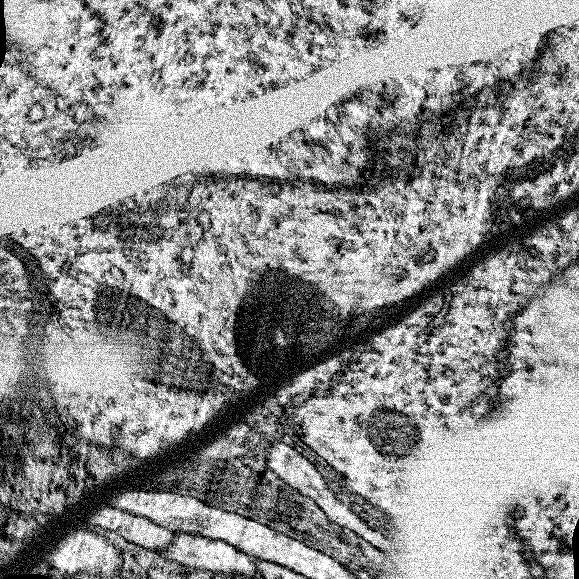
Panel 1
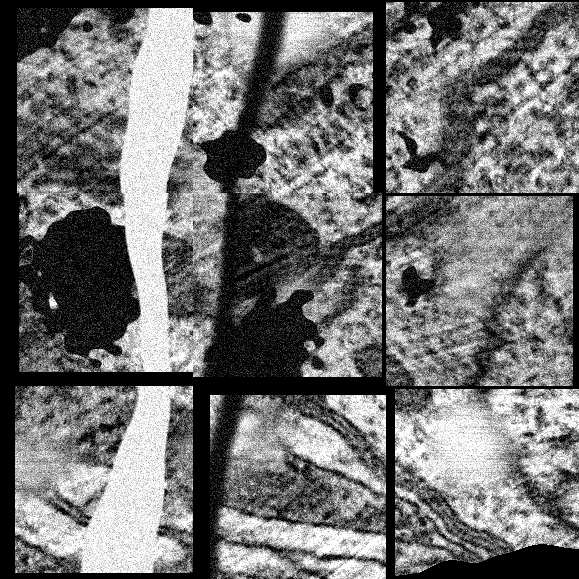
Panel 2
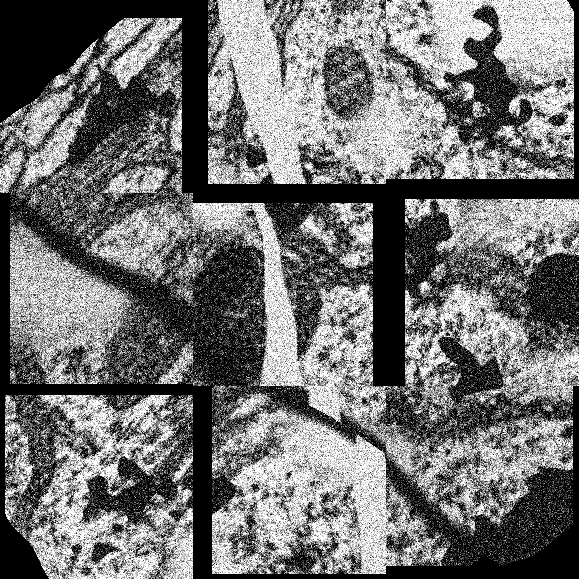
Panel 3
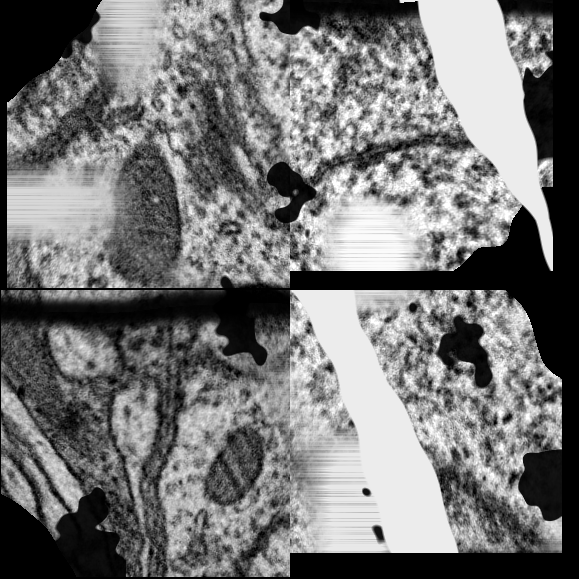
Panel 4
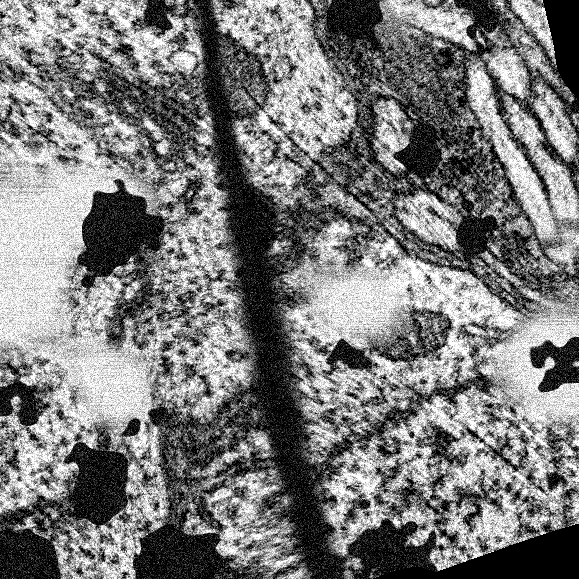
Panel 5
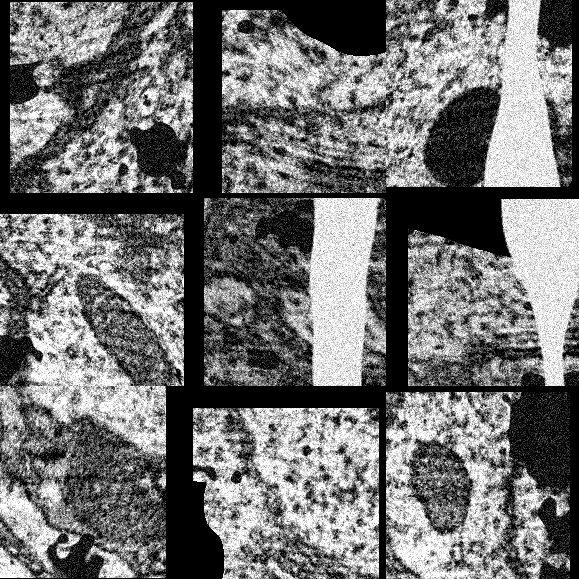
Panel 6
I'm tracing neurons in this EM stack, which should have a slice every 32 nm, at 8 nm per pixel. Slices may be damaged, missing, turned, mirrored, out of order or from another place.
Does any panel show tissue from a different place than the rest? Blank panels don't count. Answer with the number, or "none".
none

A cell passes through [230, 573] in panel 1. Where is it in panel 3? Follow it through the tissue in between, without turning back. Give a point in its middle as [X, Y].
[35, 125]

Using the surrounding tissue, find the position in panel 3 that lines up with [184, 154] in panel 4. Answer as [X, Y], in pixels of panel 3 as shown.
[165, 409]

